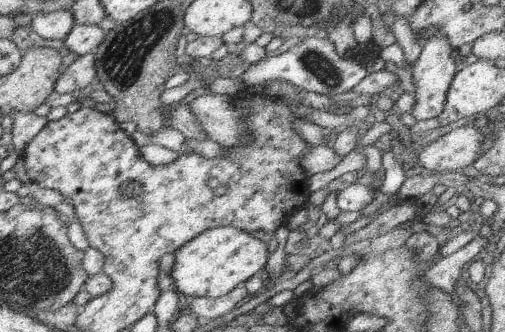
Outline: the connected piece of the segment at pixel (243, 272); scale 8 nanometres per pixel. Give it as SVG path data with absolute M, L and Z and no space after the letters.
M219 226L204 230L187 241L185 247L179 247L179 251L173 253L169 277L172 286L185 297L217 298L255 275L257 271L262 271L267 257L265 244L251 234L231 226Z

